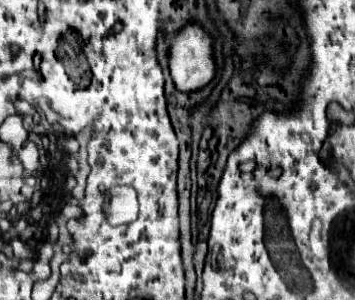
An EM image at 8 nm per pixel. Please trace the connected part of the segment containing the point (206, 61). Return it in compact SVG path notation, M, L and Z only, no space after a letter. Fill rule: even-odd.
M188 24L172 40L170 74L180 90L196 90L212 80L212 40L200 26Z

